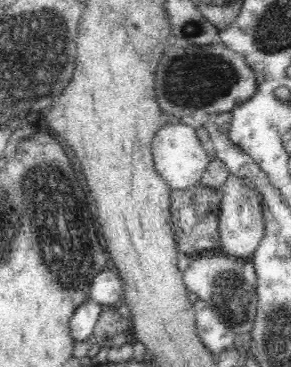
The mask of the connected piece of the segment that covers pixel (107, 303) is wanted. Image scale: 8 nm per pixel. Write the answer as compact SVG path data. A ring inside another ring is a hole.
M111 266L93 275L89 297L103 307L116 309L124 303L121 276Z

